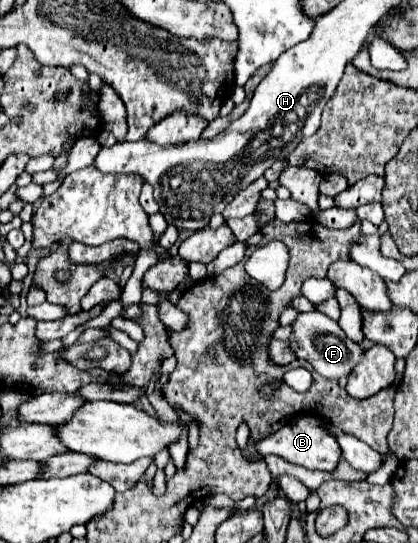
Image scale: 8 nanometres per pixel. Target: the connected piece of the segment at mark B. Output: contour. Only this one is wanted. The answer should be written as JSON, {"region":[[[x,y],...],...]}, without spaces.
{"region":[[[296,417],[296,419],[288,421],[276,433],[254,443],[254,449],[260,455],[278,455],[294,465],[302,465],[306,469],[320,469],[320,471],[334,471],[336,461],[340,459],[340,447],[336,443],[336,439],[332,435],[328,435],[324,429],[320,429],[312,417]]]}

